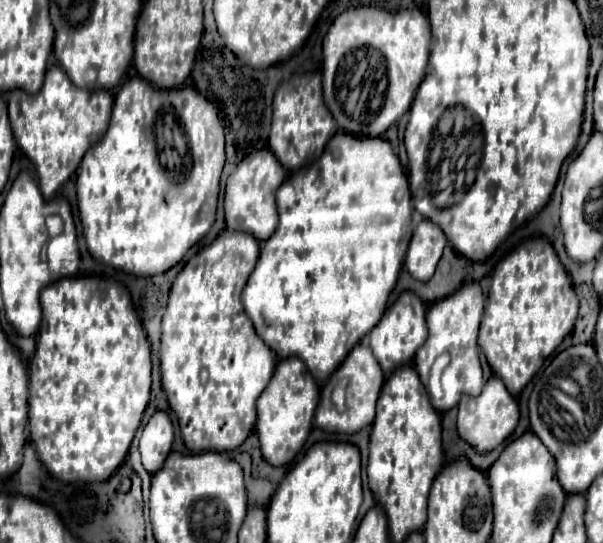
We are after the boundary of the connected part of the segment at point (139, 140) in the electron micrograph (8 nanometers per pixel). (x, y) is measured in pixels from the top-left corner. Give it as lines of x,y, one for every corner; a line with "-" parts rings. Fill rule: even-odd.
140,76
126,80
116,92
108,132
88,150
76,178
80,222
92,258
136,278
170,270
216,220
224,160
224,128
216,108
200,92
192,86
158,90
-
160,108
172,108
192,140
192,172
184,184
168,184
156,164
152,120

